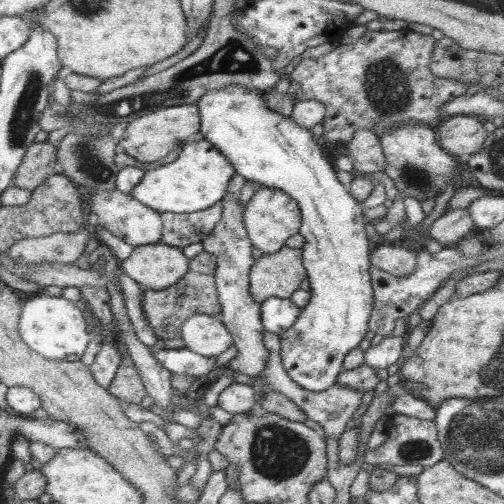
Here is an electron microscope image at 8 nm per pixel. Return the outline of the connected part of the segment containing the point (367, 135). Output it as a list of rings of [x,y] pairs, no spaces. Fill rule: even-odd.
[[[356,130],[352,140],[348,142],[348,158],[353,168],[366,174],[386,172],[386,158],[379,142],[379,134],[370,130]]]

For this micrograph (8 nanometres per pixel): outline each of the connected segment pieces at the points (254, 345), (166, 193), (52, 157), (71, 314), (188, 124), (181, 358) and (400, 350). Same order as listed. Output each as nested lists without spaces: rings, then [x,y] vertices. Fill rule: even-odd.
[[[226,202],[223,204],[222,220],[216,224],[212,233],[202,245],[204,252],[214,254],[216,257],[215,283],[218,291],[218,300],[221,304],[219,317],[225,328],[232,336],[233,345],[236,347],[236,356],[226,364],[227,368],[253,377],[262,377],[262,371],[266,369],[268,351],[262,343],[264,328],[262,327],[260,307],[261,304],[254,301],[250,294],[249,273],[253,263],[252,242],[247,236],[243,224],[243,207],[238,202]]]
[[[206,139],[187,143],[173,162],[146,170],[142,182],[130,192],[132,198],[157,212],[194,213],[221,202],[236,169],[216,145]]]
[[[48,141],[37,142],[28,146],[26,156],[18,167],[12,186],[34,191],[50,175],[56,174],[56,150]]]
[[[35,294],[24,300],[18,331],[31,350],[55,361],[80,361],[93,338],[90,320],[75,303],[61,296]]]
[[[196,105],[169,106],[150,112],[146,116],[134,118],[128,123],[125,130],[119,131],[116,138],[119,150],[126,151],[136,160],[142,162],[156,162],[170,154],[172,150],[180,146],[188,136],[196,134],[200,130],[200,111]]]
[[[188,348],[177,350],[158,350],[154,358],[172,374],[189,375],[194,378],[207,375],[216,368],[216,357],[205,357]]]
[[[388,336],[376,346],[364,351],[364,364],[372,368],[387,368],[390,364],[399,364],[406,356],[406,336]]]

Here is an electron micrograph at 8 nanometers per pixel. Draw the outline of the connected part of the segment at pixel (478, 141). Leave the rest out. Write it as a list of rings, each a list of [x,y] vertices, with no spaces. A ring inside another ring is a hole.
[[[469,115],[444,118],[436,125],[436,131],[441,147],[463,159],[482,148],[488,133],[482,123]]]

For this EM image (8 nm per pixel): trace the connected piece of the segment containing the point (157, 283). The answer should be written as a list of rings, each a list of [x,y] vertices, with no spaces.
[[[163,243],[138,246],[132,255],[120,264],[120,271],[144,289],[162,290],[178,283],[189,270],[190,257],[184,250]]]

